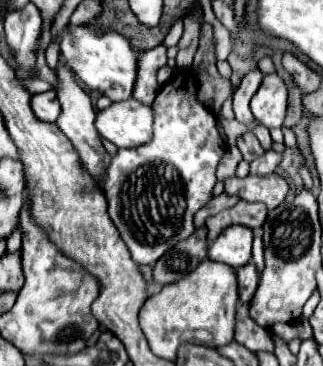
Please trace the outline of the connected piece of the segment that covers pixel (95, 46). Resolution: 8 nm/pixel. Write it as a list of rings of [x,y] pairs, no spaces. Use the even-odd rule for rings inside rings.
[[[88,24],[70,26],[68,34],[62,36],[60,50],[66,64],[88,88],[100,90],[104,96],[108,96],[114,102],[128,100],[132,96],[132,88],[136,80],[136,52],[122,34],[114,30],[102,32]]]

